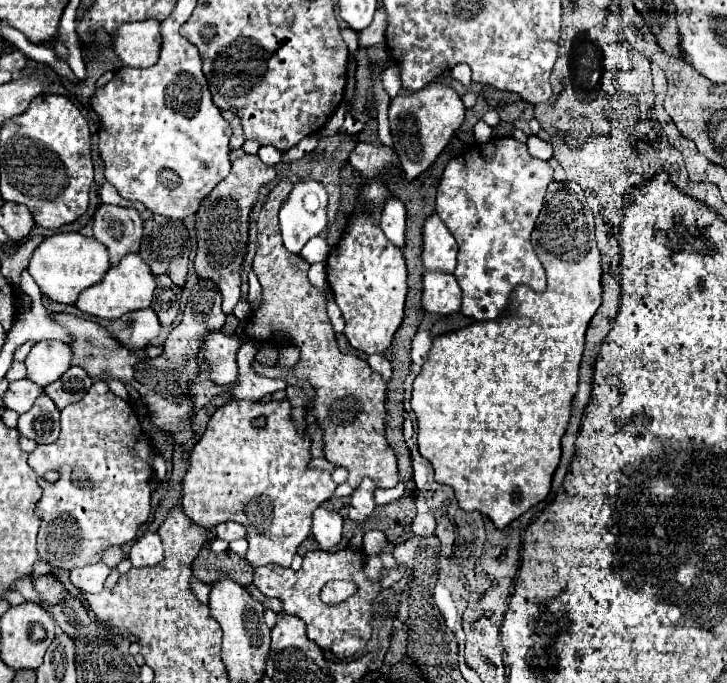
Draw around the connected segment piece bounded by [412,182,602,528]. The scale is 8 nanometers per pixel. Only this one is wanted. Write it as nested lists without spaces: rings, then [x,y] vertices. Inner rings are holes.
[[[560,182],[560,196],[546,196],[548,198],[548,206],[542,206],[544,214],[538,216],[540,226],[534,228],[532,234],[536,234],[536,254],[540,258],[540,262],[546,262],[546,272],[548,272],[548,288],[542,294],[530,292],[526,286],[517,286],[510,300],[502,313],[496,320],[488,320],[488,322],[474,322],[472,326],[466,326],[462,330],[450,332],[450,334],[440,334],[432,340],[432,348],[430,348],[430,356],[426,360],[426,364],[422,366],[422,372],[416,376],[414,380],[414,390],[412,390],[412,410],[416,412],[416,420],[418,420],[418,448],[420,454],[424,458],[428,458],[434,466],[434,478],[440,484],[450,484],[454,488],[456,500],[460,504],[462,510],[472,512],[478,510],[482,514],[486,514],[496,528],[504,528],[508,526],[512,520],[516,520],[520,514],[524,514],[530,506],[538,504],[540,500],[544,500],[550,492],[550,482],[554,476],[554,470],[558,468],[560,462],[560,438],[566,432],[568,420],[570,420],[570,406],[572,406],[572,398],[576,394],[578,388],[578,364],[582,358],[582,350],[584,350],[584,332],[588,328],[588,322],[592,320],[592,316],[596,314],[598,306],[600,306],[600,252],[596,248],[596,240],[594,240],[594,216],[588,214],[588,206],[584,200],[584,192],[578,186],[578,182]],[[556,254],[572,254],[572,258],[556,258]]]

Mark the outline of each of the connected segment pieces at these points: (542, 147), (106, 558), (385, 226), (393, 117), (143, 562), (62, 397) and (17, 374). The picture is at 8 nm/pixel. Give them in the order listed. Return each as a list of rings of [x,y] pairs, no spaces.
[[[530,136],[526,144],[528,144],[528,152],[530,152],[530,156],[540,158],[540,160],[550,160],[550,158],[552,158],[552,146],[550,146],[548,142],[540,140],[538,136]]]
[[[110,546],[108,550],[104,550],[104,554],[100,556],[100,560],[102,560],[104,564],[108,564],[110,568],[114,568],[122,558],[124,558],[122,550],[120,550],[120,548],[112,548],[112,546]]]
[[[392,198],[392,200],[386,202],[386,206],[382,210],[382,218],[380,218],[380,228],[394,246],[404,248],[406,208],[398,198]]]
[[[430,82],[418,92],[402,88],[398,98],[390,100],[390,132],[394,138],[394,150],[400,156],[406,180],[414,180],[436,160],[444,150],[452,134],[464,122],[464,104],[462,98],[448,86],[440,82]]]
[[[148,530],[144,536],[140,536],[134,542],[134,546],[130,550],[130,562],[138,568],[152,566],[152,564],[162,560],[162,554],[164,554],[164,550],[162,550],[162,542],[160,542],[158,532]]]
[[[70,366],[58,378],[58,382],[52,382],[44,390],[54,400],[54,404],[62,410],[64,406],[68,406],[72,402],[78,402],[88,392],[90,386],[92,386],[92,378],[86,374],[86,370],[80,366]]]
[[[12,362],[10,370],[6,372],[6,380],[12,382],[12,380],[20,380],[20,378],[26,378],[26,366],[22,362]]]

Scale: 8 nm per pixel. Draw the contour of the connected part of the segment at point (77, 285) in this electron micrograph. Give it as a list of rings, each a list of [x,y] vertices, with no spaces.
[[[62,232],[44,238],[42,244],[32,252],[28,264],[28,272],[34,278],[34,282],[40,286],[42,294],[62,304],[74,304],[78,294],[84,288],[98,284],[108,270],[110,270],[110,262],[106,248],[98,240],[86,238],[80,232],[68,232],[68,234]]]

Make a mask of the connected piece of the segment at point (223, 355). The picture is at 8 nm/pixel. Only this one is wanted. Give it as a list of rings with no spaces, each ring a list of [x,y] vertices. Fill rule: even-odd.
[[[222,330],[208,332],[196,354],[198,374],[208,374],[216,386],[232,386],[238,378],[236,352],[240,344],[240,336],[226,336]]]

